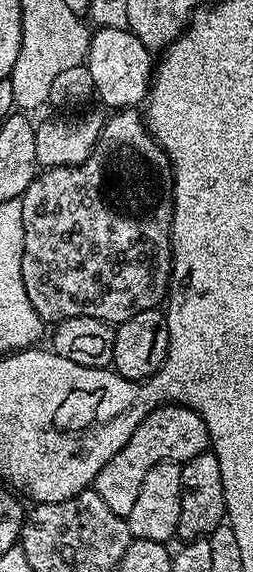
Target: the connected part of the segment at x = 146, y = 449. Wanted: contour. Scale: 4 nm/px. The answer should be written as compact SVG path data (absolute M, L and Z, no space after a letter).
M164 404L153 409L137 426L137 430L133 430L125 446L121 446L121 450L117 450L117 454L113 454L113 458L109 458L105 466L101 466L93 489L113 514L125 518L129 510L133 510L133 498L137 498L139 483L143 481L149 469L166 460L192 460L197 458L197 454L208 451L210 447L209 430L192 408L184 408L182 404Z

